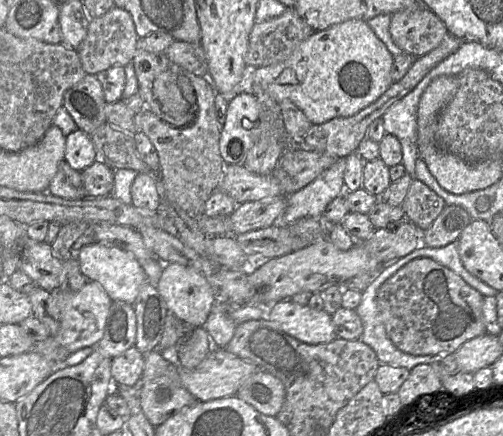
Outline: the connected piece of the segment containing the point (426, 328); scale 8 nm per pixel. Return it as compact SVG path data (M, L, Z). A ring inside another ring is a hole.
M417 258L398 270L379 288L376 305L386 332L401 351L415 356L455 353L462 344L486 333L483 321L484 296L449 268L429 258Z

